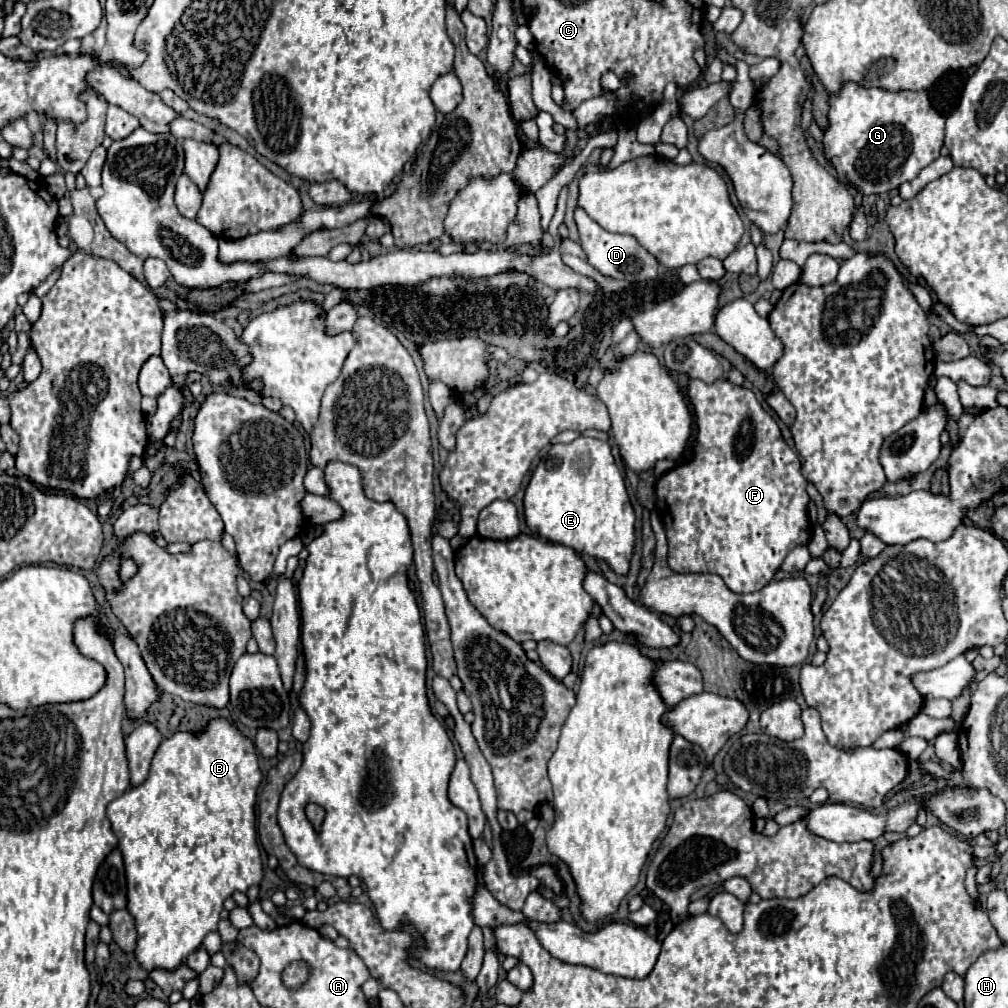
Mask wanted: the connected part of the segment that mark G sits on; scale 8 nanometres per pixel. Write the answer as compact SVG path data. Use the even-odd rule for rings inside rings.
M846 81L836 93L828 93L828 127L824 129L824 157L832 163L840 183L858 189L862 195L880 195L912 181L920 169L940 157L944 141L944 119L932 107L926 91L886 91L880 87L862 87Z

